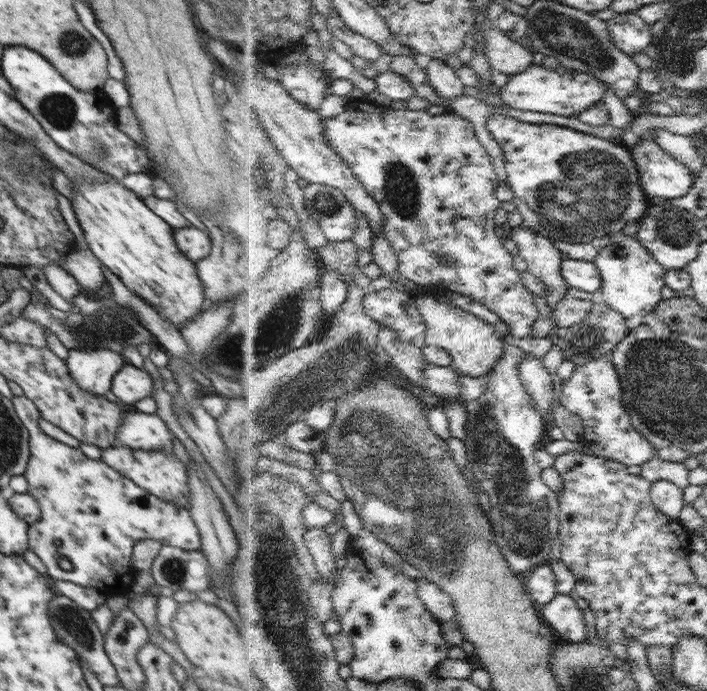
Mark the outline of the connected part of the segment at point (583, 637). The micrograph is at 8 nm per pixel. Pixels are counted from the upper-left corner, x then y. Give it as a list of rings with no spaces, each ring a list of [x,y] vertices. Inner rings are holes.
[[[559,593],[559,595],[542,609],[542,616],[547,620],[559,636],[564,638],[564,642],[578,643],[588,640],[588,624],[584,616],[584,603],[576,601],[568,594]]]

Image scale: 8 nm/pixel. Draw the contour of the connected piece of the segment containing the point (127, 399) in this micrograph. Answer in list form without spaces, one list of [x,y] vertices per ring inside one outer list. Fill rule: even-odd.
[[[126,363],[111,382],[111,391],[117,396],[118,402],[131,407],[133,403],[150,397],[153,392],[153,379],[143,369]]]

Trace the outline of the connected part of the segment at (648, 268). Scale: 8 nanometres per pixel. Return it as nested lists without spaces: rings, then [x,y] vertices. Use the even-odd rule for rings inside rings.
[[[618,233],[610,244],[601,249],[596,259],[603,276],[603,298],[625,316],[653,316],[662,300],[662,290],[667,286],[667,268],[652,254],[639,238]]]

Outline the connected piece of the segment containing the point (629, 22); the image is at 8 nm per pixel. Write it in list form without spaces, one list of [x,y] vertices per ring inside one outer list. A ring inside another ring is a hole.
[[[638,12],[618,13],[618,16],[609,20],[608,24],[617,45],[632,56],[638,52],[646,53],[655,40],[652,25],[648,24]]]

